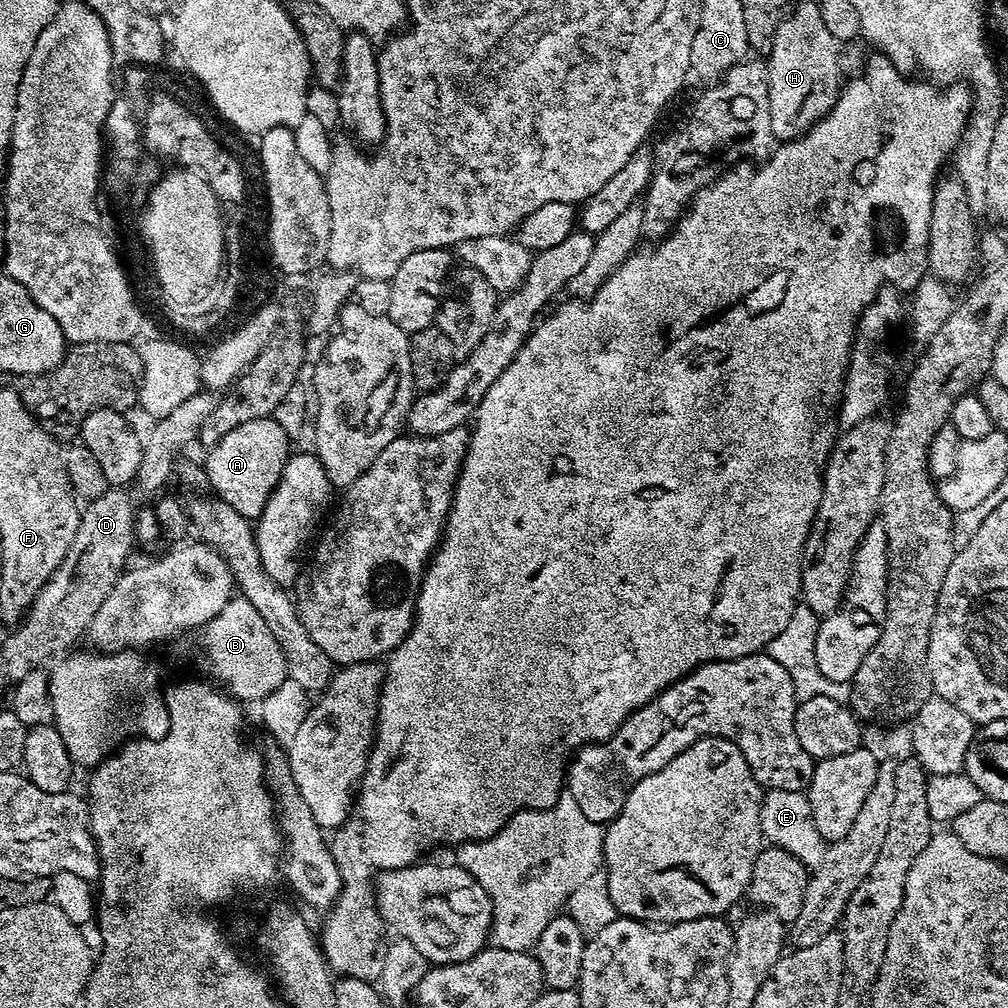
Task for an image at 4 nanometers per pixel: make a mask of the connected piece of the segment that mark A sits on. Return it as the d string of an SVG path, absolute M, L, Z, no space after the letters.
M272 416L257 418L253 420L252 424L245 422L242 426L235 427L220 442L207 449L208 461L204 460L202 465L209 476L211 491L216 491L213 493L218 494L219 499L234 506L234 510L238 510L240 516L245 516L247 520L253 522L259 520L270 494L282 478L282 470L290 455L288 445L290 448L290 439L286 431L282 430L282 427Z

